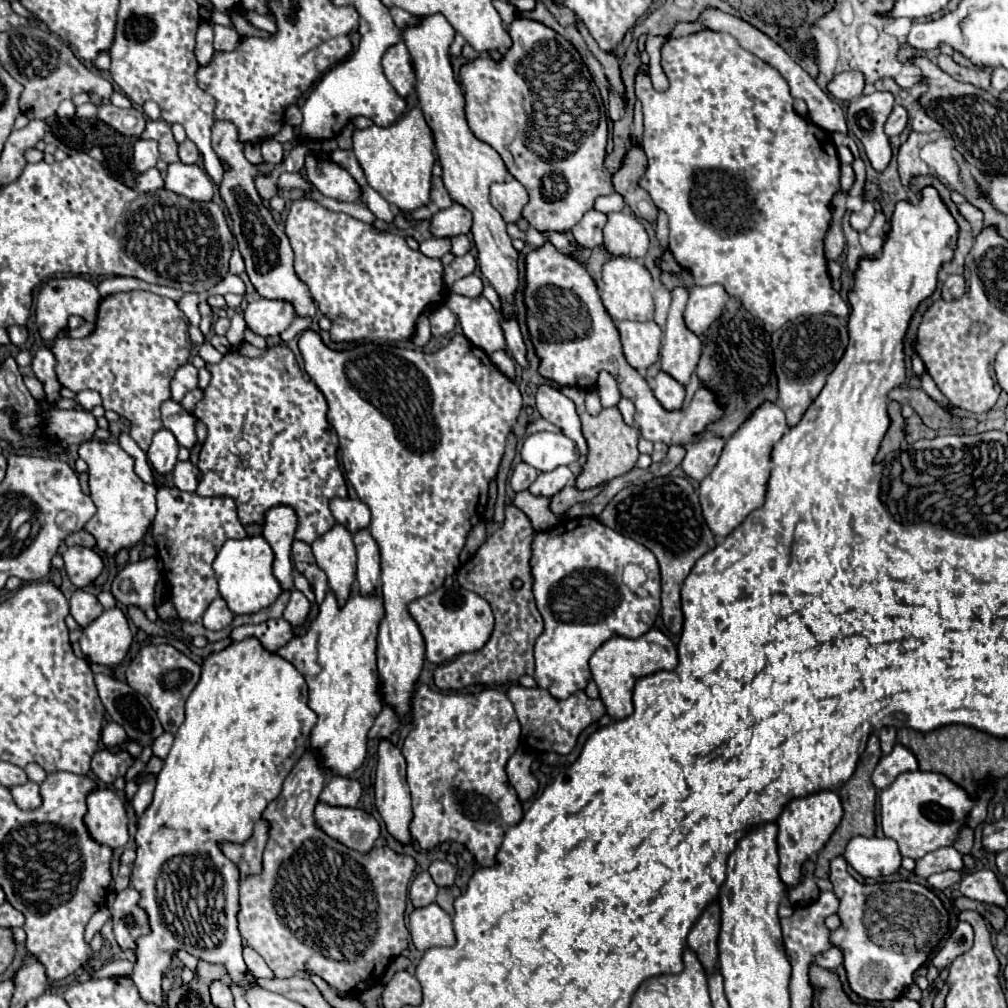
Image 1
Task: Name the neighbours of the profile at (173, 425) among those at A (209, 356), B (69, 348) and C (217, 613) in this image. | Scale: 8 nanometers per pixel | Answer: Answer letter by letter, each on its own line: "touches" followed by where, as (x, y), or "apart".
A: apart
B: touches (160, 412)
C: apart

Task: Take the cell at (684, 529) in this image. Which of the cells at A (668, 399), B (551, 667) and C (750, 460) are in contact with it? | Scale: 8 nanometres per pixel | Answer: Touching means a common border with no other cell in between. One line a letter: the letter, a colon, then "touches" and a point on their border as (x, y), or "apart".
A: apart
B: touches (643, 546)
C: touches (703, 515)

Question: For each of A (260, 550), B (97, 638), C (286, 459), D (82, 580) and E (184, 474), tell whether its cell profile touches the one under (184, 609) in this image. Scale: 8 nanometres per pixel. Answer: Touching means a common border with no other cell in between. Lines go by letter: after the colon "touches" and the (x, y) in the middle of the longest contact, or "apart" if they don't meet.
A: touches (215, 557)
B: apart
C: touches (229, 498)
D: apart
E: touches (183, 490)

